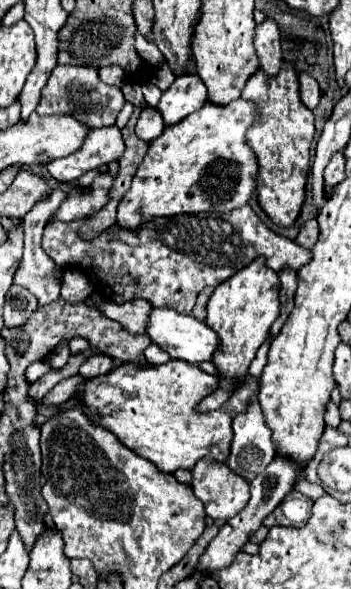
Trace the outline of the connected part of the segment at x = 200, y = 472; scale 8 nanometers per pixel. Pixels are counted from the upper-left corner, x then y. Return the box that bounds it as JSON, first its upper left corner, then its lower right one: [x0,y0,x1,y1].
[192,457,250,519]

